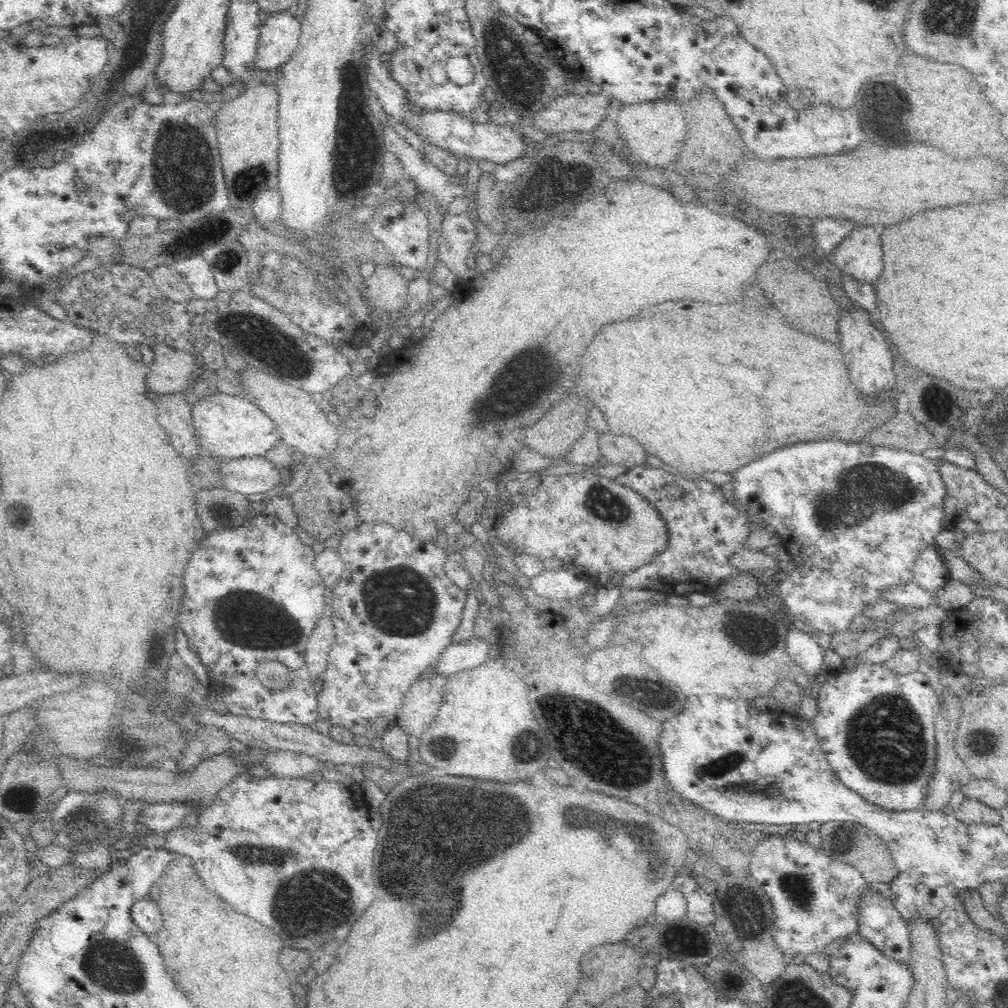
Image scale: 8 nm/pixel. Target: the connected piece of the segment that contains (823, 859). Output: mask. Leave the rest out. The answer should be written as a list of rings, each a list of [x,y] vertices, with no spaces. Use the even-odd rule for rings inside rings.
[[[769,835],[756,844],[751,861],[751,876],[769,896],[773,908],[774,942],[784,955],[791,954],[794,960],[803,959],[812,952],[822,952],[830,942],[859,932],[858,903],[860,897],[873,887],[859,870],[828,857],[822,848],[814,848],[807,842],[798,842],[790,836],[781,835]]]

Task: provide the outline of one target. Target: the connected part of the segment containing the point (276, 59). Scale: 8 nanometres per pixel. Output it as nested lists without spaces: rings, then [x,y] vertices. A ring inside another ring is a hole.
[[[293,9],[263,16],[257,44],[256,68],[276,70],[292,58],[301,35],[301,20]]]

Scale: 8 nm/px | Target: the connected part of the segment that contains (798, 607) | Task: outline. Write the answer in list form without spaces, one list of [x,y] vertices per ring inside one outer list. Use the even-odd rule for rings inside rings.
[[[824,440],[824,442],[806,442],[806,444],[794,444],[788,448],[774,450],[768,456],[754,460],[734,472],[729,486],[729,495],[739,506],[746,506],[751,511],[752,517],[761,524],[767,524],[779,535],[780,546],[783,546],[791,556],[790,566],[787,568],[788,576],[780,583],[779,603],[788,607],[791,619],[797,622],[802,621],[802,627],[816,633],[827,642],[845,643],[855,632],[852,623],[857,616],[863,615],[870,606],[882,601],[881,595],[887,589],[913,581],[916,559],[925,548],[928,548],[928,545],[935,544],[936,536],[944,530],[946,485],[936,467],[936,461],[904,449],[868,446],[864,442],[846,444],[836,440]]]

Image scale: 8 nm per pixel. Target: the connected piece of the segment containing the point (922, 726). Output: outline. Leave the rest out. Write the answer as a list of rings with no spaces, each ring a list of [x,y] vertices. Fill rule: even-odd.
[[[860,662],[851,671],[842,671],[842,674],[838,674],[838,678],[835,674],[830,676],[819,688],[817,696],[819,712],[818,716],[811,721],[811,724],[815,729],[814,731],[816,731],[816,735],[818,735],[820,749],[824,751],[832,770],[842,783],[860,796],[863,796],[867,801],[887,811],[911,811],[922,807],[924,798],[926,798],[926,786],[928,786],[930,778],[934,776],[934,768],[936,768],[936,738],[934,738],[936,724],[934,722],[942,712],[938,697],[936,697],[936,693],[932,689],[928,677],[918,670],[910,672],[910,674],[904,674],[904,676],[898,676],[885,668],[883,663]]]

